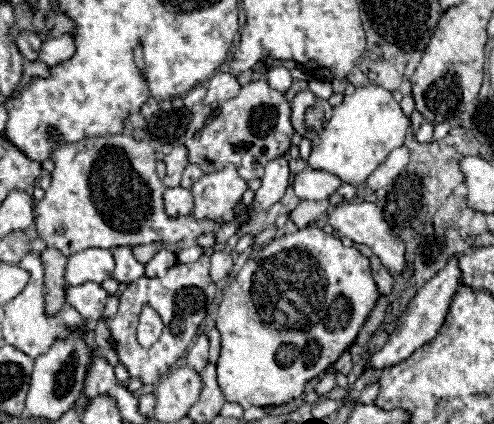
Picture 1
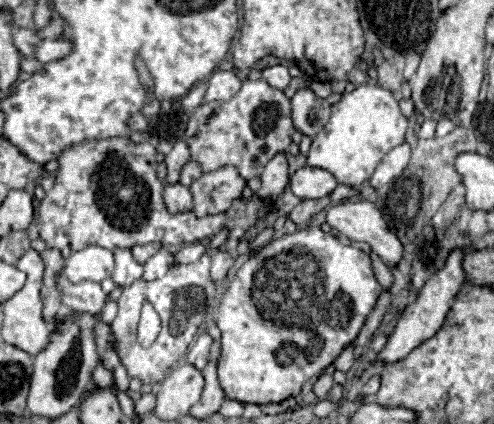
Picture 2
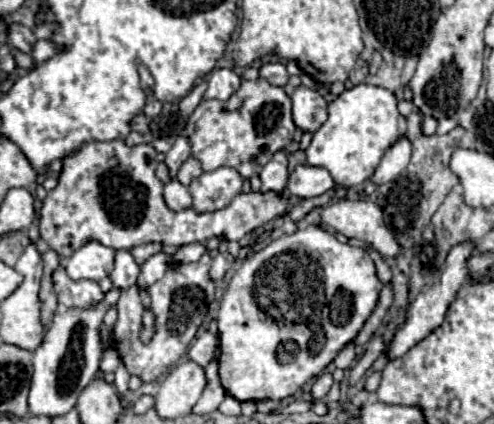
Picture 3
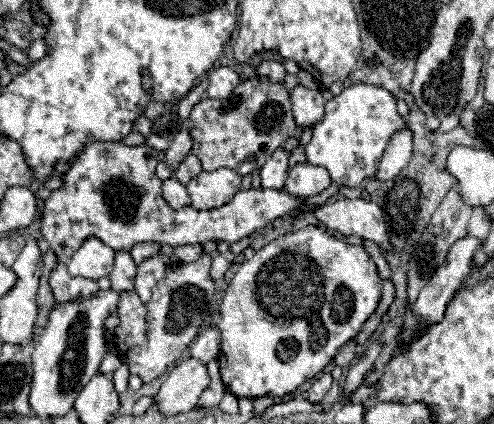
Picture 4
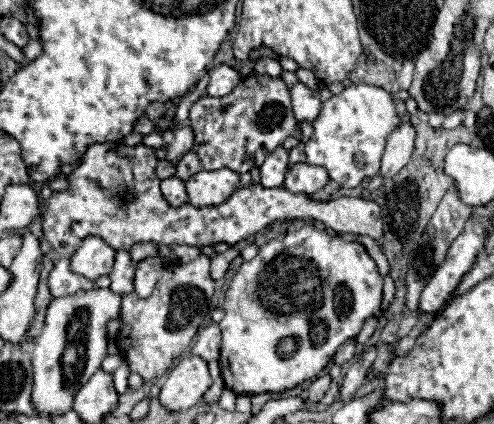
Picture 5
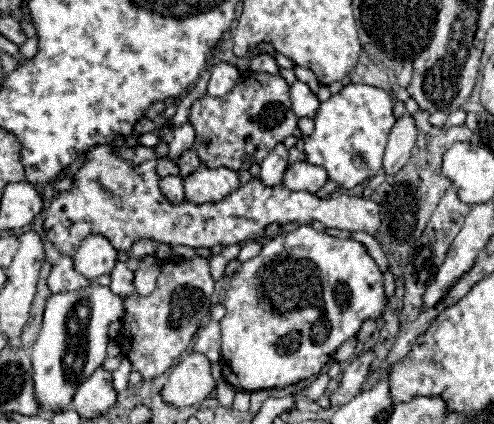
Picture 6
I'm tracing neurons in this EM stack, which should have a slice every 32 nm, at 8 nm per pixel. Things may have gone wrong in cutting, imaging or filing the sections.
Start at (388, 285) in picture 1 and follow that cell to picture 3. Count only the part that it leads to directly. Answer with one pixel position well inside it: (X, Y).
(383, 271)

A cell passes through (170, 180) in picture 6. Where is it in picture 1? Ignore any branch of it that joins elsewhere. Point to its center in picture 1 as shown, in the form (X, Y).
(178, 201)

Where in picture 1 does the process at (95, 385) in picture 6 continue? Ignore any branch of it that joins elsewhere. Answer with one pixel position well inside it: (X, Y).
(102, 415)

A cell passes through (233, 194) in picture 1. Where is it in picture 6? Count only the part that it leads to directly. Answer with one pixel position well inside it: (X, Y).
(206, 186)

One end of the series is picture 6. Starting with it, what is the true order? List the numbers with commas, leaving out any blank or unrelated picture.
6, 5, 4, 3, 2, 1

